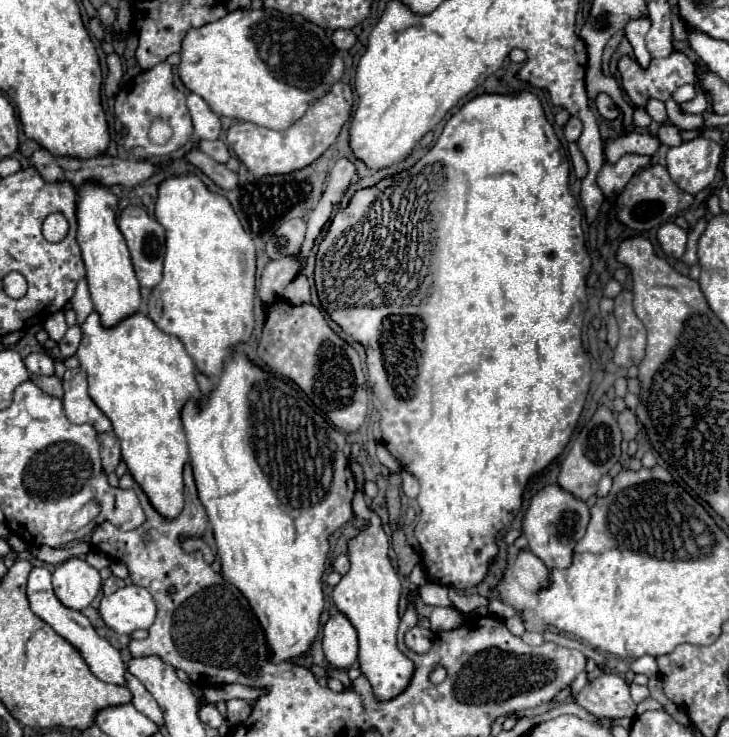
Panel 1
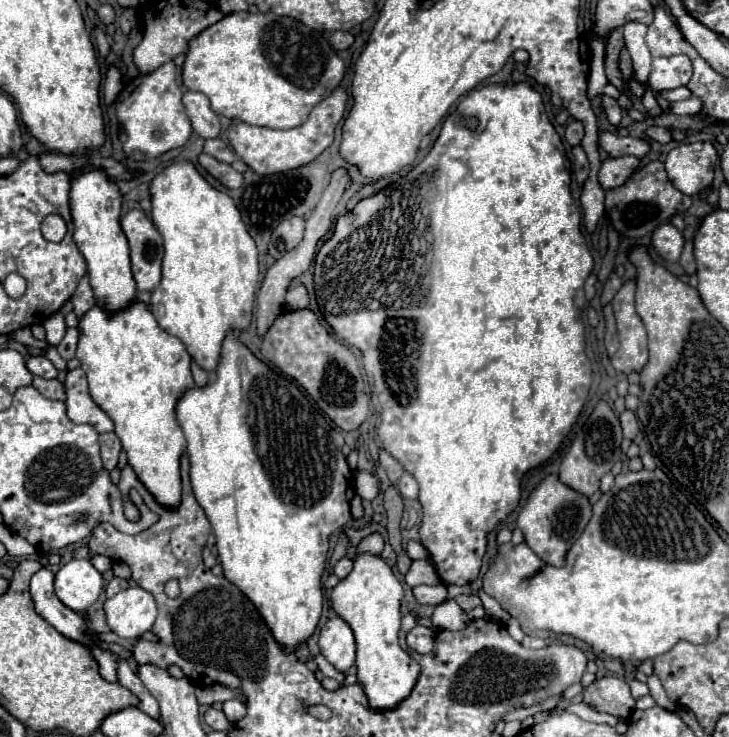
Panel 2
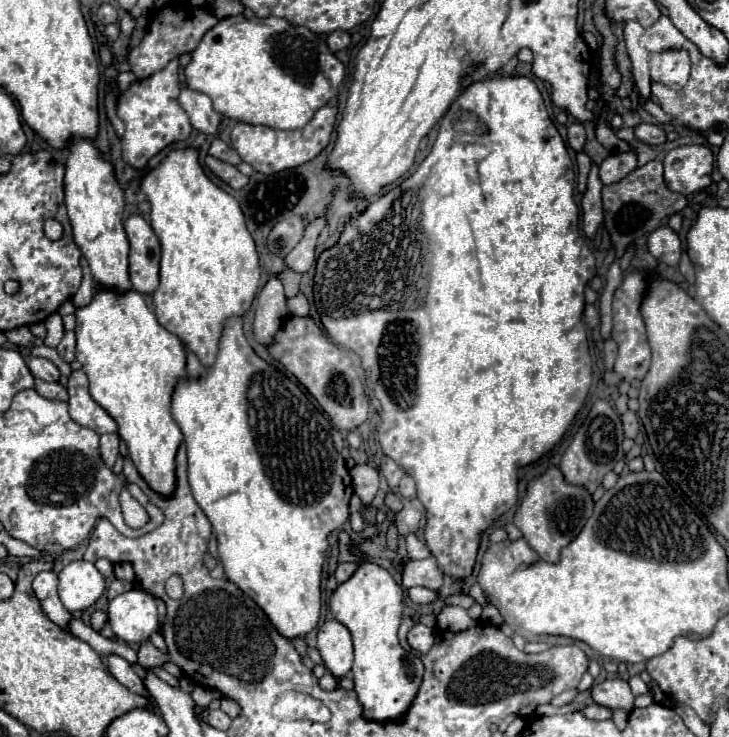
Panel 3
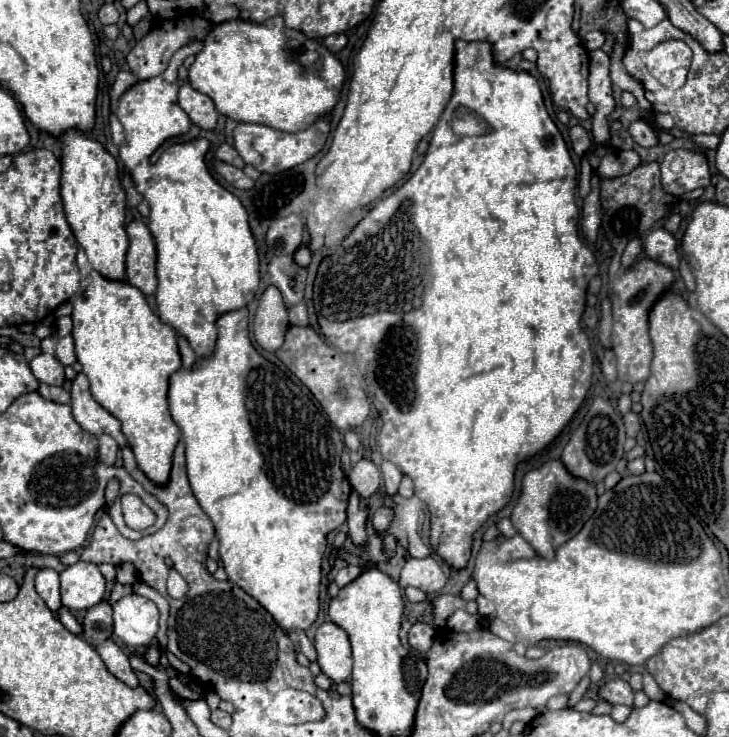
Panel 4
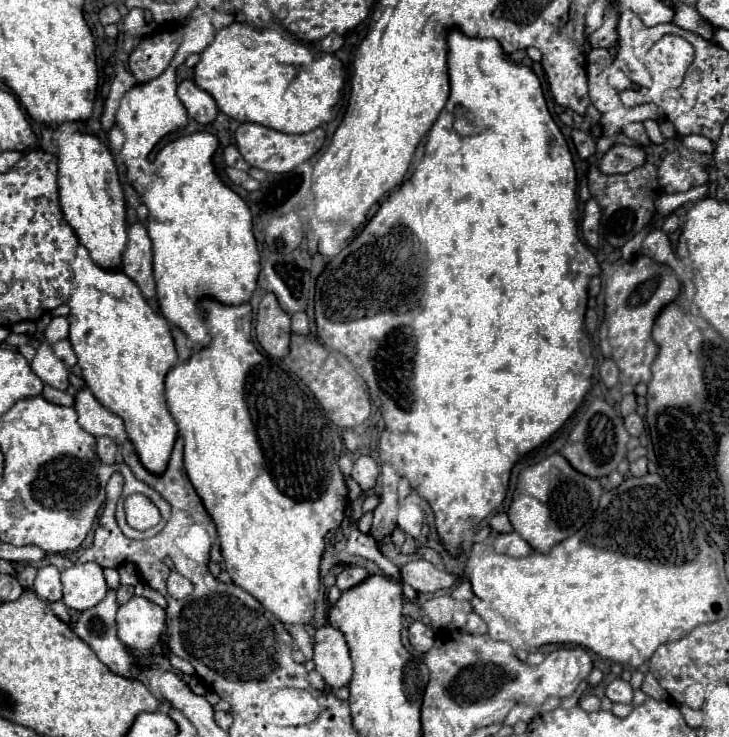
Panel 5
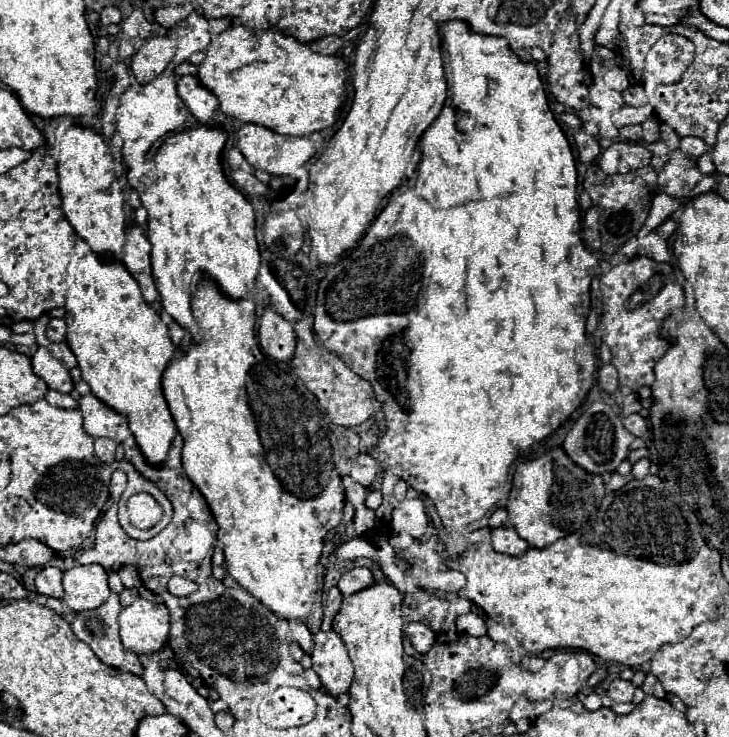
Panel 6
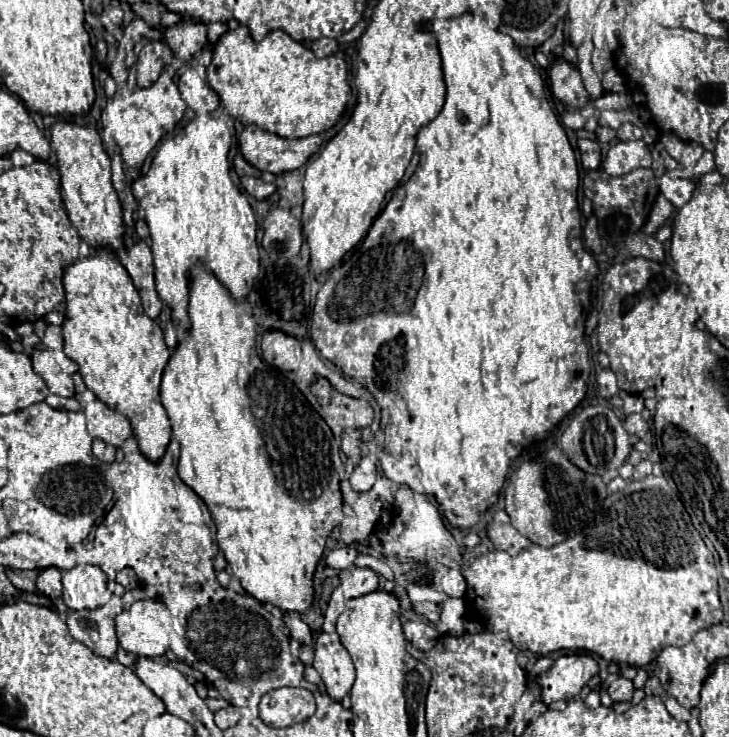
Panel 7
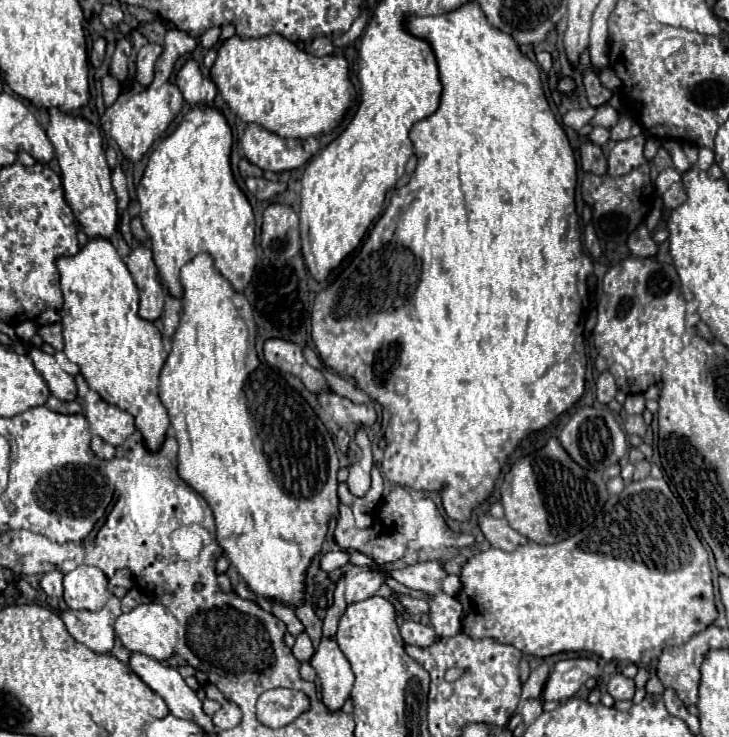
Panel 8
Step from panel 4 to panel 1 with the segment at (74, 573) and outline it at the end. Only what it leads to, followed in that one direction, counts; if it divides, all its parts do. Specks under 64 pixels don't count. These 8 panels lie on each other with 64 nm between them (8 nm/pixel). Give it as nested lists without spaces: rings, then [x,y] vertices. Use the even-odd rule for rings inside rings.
[[[70,558],[56,566],[52,574],[52,586],[64,606],[72,610],[84,610],[96,598],[102,578],[96,568],[86,564],[86,560]]]

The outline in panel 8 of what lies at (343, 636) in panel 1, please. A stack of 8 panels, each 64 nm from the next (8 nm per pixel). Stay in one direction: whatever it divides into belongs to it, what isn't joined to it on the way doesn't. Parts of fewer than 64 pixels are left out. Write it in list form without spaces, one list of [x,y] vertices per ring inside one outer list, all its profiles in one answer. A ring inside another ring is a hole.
[[[324,636],[320,640],[310,664],[320,678],[324,704],[330,710],[342,708],[342,704],[346,702],[354,686],[354,672],[348,658],[336,644],[334,636],[328,636],[328,638]]]

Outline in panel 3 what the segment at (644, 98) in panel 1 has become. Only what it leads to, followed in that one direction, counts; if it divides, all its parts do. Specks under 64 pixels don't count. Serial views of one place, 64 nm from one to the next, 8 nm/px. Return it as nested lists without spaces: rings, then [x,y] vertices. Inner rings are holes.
[[[660,52],[650,56],[650,76],[652,82],[660,82],[672,90],[682,90],[690,78],[690,58],[686,52]]]

